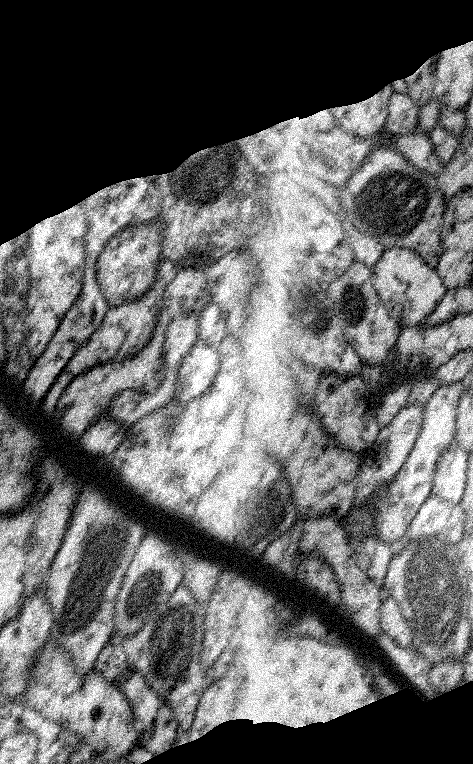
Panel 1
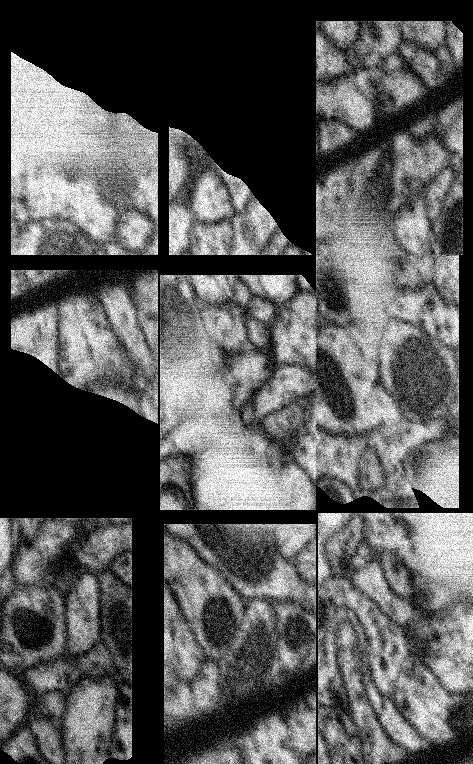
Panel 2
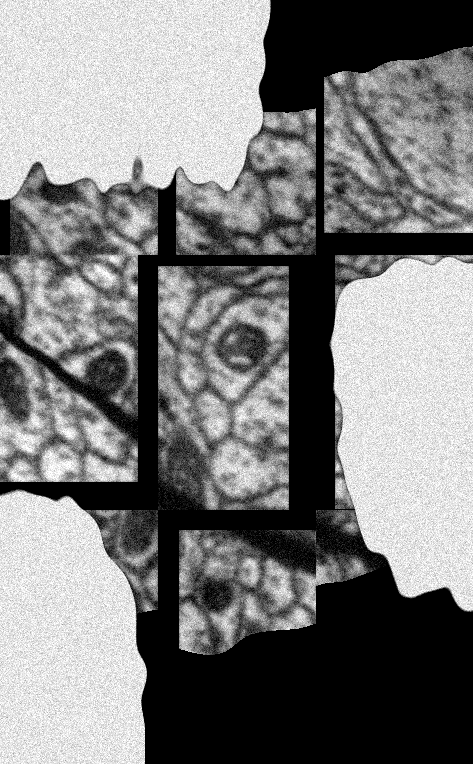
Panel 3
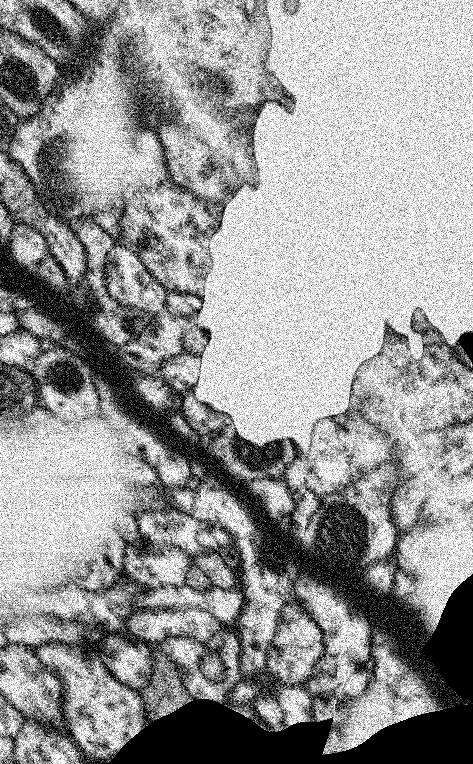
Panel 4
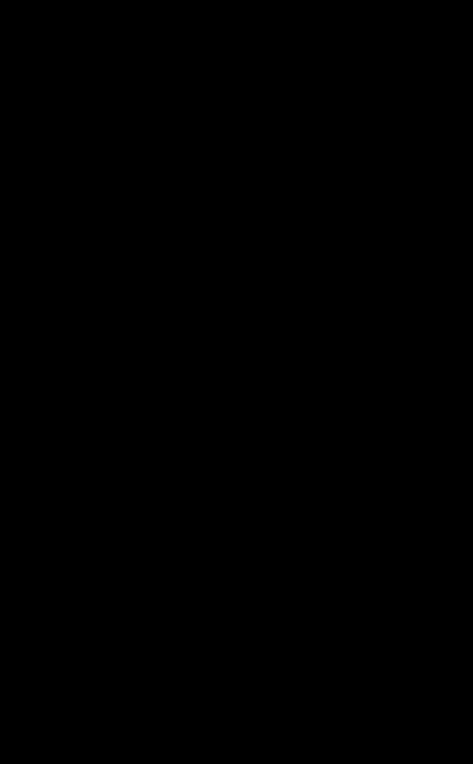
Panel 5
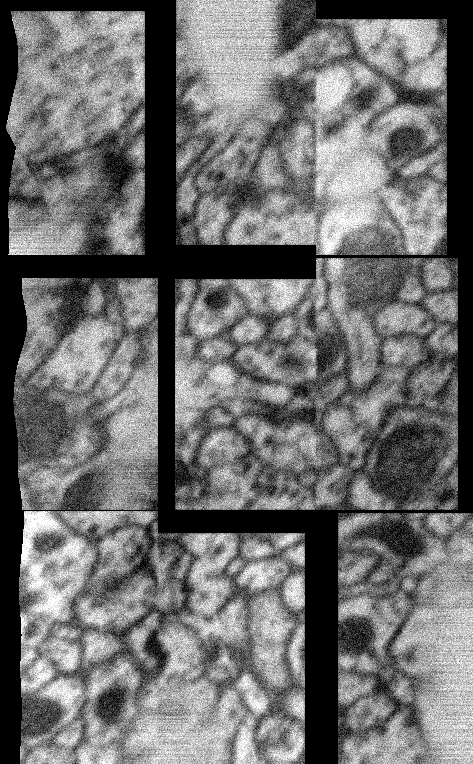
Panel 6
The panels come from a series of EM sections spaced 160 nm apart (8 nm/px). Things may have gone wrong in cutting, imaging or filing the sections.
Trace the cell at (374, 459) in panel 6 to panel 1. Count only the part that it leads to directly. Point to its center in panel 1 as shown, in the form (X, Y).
(428, 577)

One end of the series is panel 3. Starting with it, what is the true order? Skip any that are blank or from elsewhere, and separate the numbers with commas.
3, 2, 6, 1, 4

